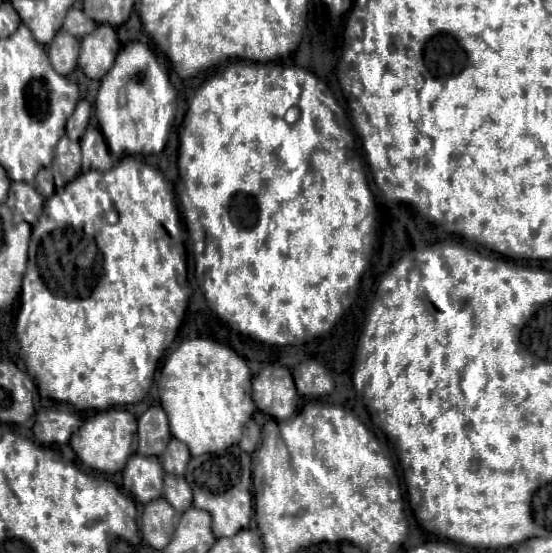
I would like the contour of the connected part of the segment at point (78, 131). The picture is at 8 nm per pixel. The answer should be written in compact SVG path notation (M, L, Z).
M79 101L75 107L75 113L67 121L67 137L71 141L79 141L83 137L87 123L89 123L89 115L91 115L91 103Z

